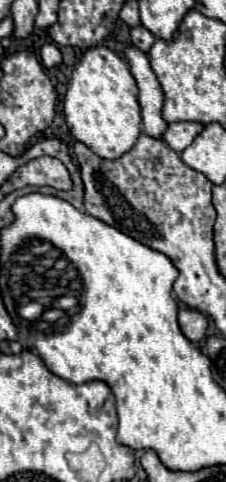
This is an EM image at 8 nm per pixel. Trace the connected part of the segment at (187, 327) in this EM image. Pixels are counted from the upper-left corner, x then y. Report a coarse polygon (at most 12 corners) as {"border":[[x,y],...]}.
{"border":[[184,307],[178,311],[182,333],[200,343],[206,335],[204,313]]}

